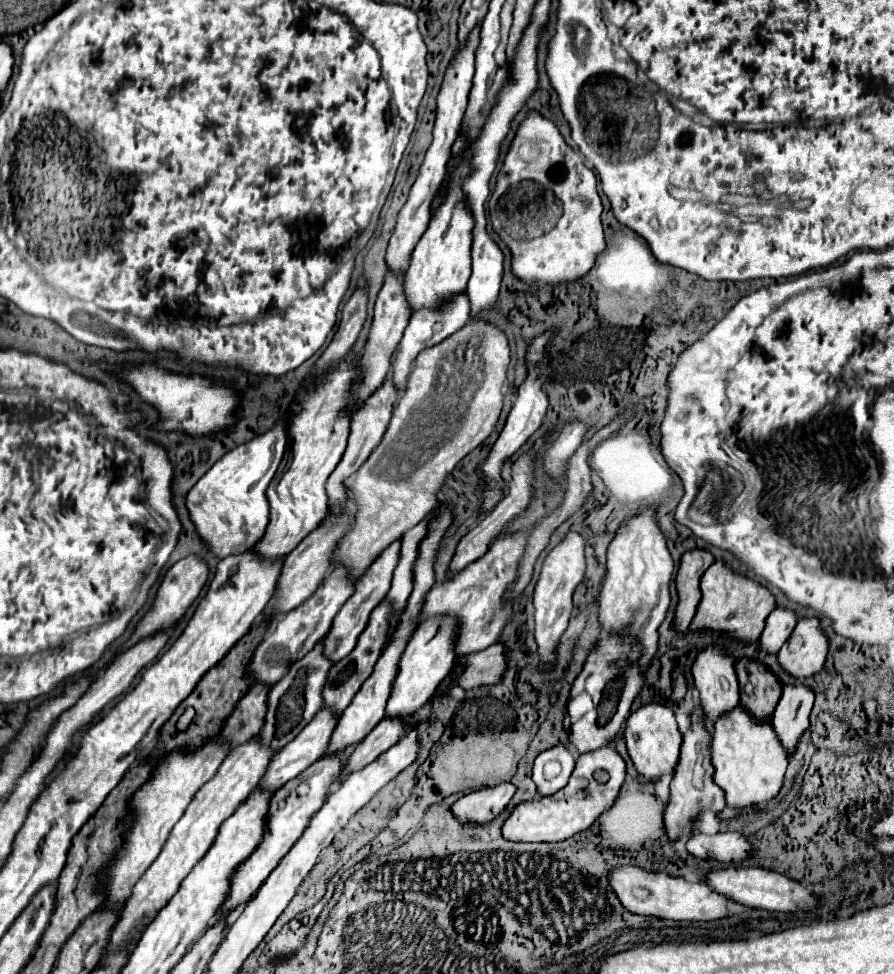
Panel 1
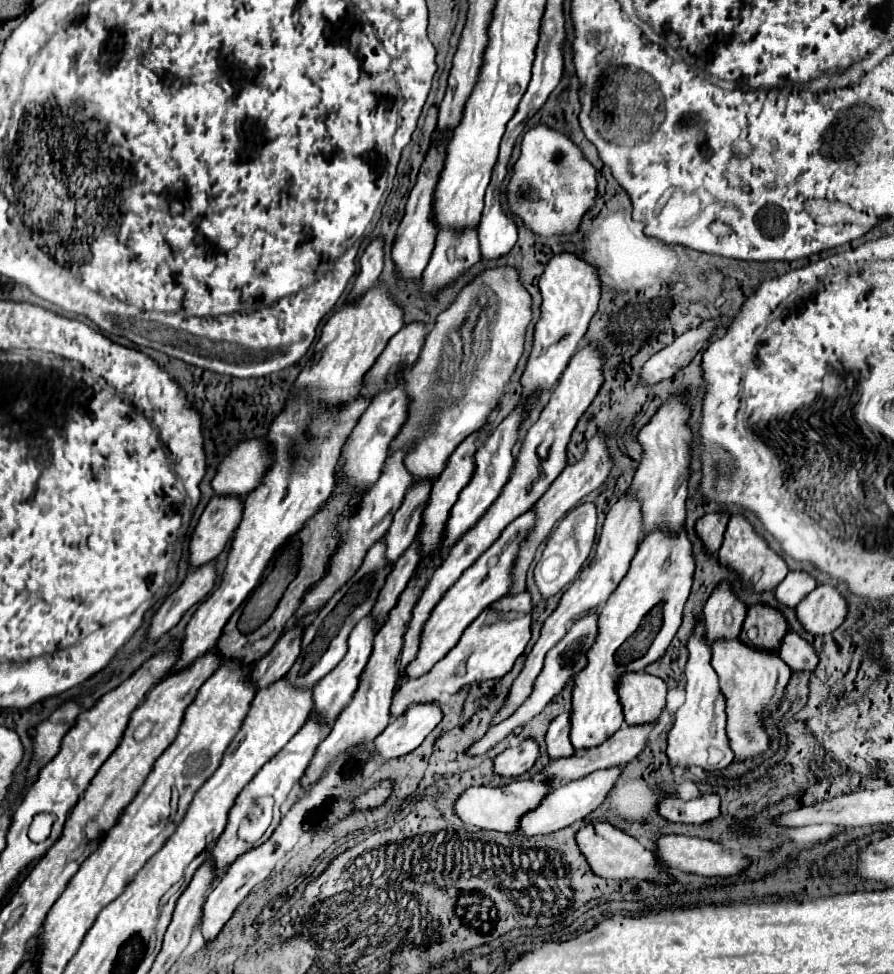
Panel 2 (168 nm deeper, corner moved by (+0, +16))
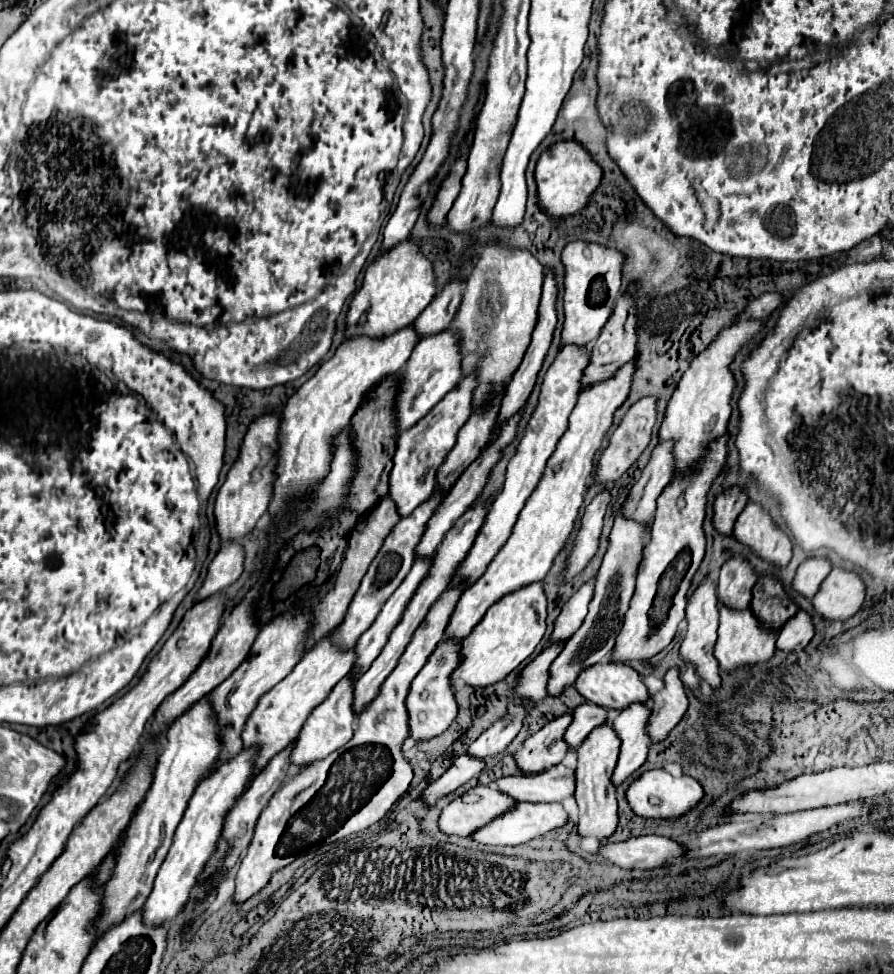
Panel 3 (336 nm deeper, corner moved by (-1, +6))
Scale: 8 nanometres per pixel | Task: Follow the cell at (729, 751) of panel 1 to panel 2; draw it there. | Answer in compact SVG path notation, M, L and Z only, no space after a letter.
M733 638L733 640L715 640L711 644L713 648L713 660L711 660L711 666L715 668L715 672L719 674L719 682L721 682L721 690L723 694L727 696L727 734L729 734L729 744L731 744L731 750L735 752L735 758L737 760L745 760L745 758L755 758L759 756L763 750L769 748L769 736L763 728L763 722L761 722L761 710L767 708L775 708L777 702L783 698L785 694L785 686L791 678L791 670L789 666L779 658L779 652L765 652L765 650L759 650L759 648L753 648L753 646L747 646L743 644L739 638Z

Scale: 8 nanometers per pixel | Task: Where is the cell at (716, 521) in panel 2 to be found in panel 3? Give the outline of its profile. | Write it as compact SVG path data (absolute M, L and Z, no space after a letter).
M730 488L724 494L720 494L712 506L714 508L714 518L712 518L714 530L724 536L730 536L734 522L744 510L744 506L746 506L746 496L740 488Z

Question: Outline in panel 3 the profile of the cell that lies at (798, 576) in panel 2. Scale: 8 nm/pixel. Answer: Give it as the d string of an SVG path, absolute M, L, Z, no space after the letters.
M810 558L802 562L792 580L792 590L804 598L814 598L824 578L830 574L830 562L824 558Z

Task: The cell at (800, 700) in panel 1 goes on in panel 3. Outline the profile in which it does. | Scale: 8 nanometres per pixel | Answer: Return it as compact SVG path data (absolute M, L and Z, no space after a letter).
M798 612L790 622L786 622L786 626L782 626L782 630L778 632L778 640L776 640L776 648L784 650L784 652L796 652L796 654L804 654L806 646L810 644L814 636L814 626L810 622L810 614L808 612Z

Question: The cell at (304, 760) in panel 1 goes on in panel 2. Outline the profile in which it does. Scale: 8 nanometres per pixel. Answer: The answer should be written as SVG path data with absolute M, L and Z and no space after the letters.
M365 616L361 622L357 622L357 626L353 628L351 636L349 636L349 650L345 654L345 658L327 674L323 676L317 686L315 686L315 694L313 694L313 710L315 712L321 712L321 718L329 720L329 724L333 724L335 716L345 708L345 704L349 704L353 692L357 690L357 684L359 684L359 674L363 672L369 656L371 656L371 650L373 650L373 638L377 634L377 620L375 616Z

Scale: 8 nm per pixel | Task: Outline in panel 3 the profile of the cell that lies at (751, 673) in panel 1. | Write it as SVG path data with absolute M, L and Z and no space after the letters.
M762 576L752 590L750 610L762 626L778 632L798 612L798 606L788 598L778 580Z

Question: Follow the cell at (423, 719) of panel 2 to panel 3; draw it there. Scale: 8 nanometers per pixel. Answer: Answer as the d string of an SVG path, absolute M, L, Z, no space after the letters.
M440 642L436 652L426 662L426 666L412 680L412 688L406 698L408 724L410 724L408 738L414 738L416 742L426 742L430 738L440 736L454 722L454 718L458 714L458 706L456 706L454 690L452 690L448 678L450 678L450 670L454 670L454 666L458 666L458 650L460 650L460 642Z

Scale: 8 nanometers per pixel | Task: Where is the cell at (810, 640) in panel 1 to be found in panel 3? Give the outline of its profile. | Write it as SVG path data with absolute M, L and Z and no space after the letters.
M834 568L812 598L814 610L824 620L846 622L864 602L864 584L858 574Z

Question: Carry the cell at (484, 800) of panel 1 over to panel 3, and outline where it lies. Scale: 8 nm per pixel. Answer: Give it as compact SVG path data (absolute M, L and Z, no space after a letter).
M570 714L558 716L544 728L540 728L534 736L530 736L522 750L514 754L516 766L524 774L538 774L542 770L548 770L550 766L556 766L564 754L568 752L568 746L562 742L562 734L566 726L570 724Z

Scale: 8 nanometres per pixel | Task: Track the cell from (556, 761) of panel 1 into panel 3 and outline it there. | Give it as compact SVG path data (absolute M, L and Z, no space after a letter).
M582 704L574 710L574 716L572 716L572 722L570 726L566 728L566 734L564 734L564 742L568 744L570 750L578 748L582 744L582 740L586 738L586 734L608 722L608 710L606 708L600 708L600 706L592 706L592 704Z

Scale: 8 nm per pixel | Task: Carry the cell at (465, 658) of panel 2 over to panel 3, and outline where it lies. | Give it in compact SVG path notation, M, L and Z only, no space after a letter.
M532 584L506 598L498 600L494 606L488 608L486 616L476 624L472 634L462 642L460 650L460 664L450 674L452 686L462 680L466 686L472 688L486 688L500 680L504 680L520 662L524 662L546 632L546 596L542 592L542 584Z

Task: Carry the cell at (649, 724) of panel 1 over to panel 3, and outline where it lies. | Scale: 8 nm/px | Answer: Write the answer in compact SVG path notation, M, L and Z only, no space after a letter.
M598 664L584 670L576 682L578 692L608 710L624 710L650 700L650 692L640 674L626 664Z

